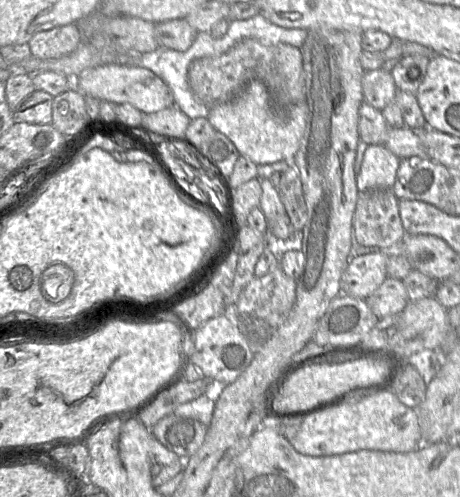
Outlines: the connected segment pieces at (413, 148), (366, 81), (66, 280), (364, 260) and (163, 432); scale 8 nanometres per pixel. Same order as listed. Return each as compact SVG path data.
M408 127L390 128L384 146L400 159L427 158L417 133L417 130Z
M384 68L365 71L362 78L364 101L378 110L394 102L398 91L392 74Z
M63 263L49 266L43 271L40 278L40 288L44 298L55 304L69 296L73 283L74 273Z
M379 251L374 254L358 255L349 260L342 276L342 294L366 299L387 278L388 256L395 251Z
M172 413L162 418L150 430L168 450L180 457L191 457L202 446L207 429L207 426L195 419Z

